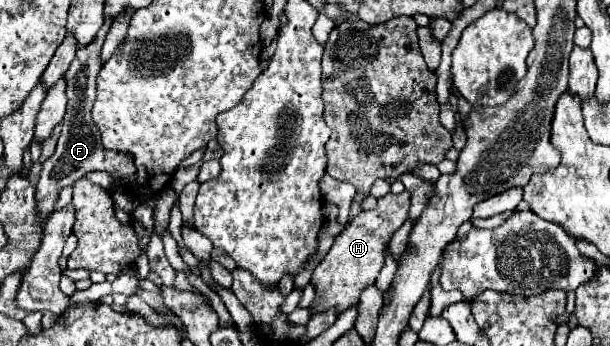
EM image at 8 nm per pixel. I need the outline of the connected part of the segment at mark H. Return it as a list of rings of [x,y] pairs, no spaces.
[[[405,190],[403,194],[387,194],[377,200],[377,208],[369,212],[359,212],[347,228],[335,238],[331,250],[327,256],[317,264],[321,270],[313,270],[311,284],[315,288],[315,300],[309,306],[311,316],[321,314],[325,310],[337,310],[341,314],[343,310],[355,306],[359,302],[359,294],[371,286],[383,268],[383,252],[385,244],[391,240],[393,232],[407,220],[409,216],[409,202],[411,202],[411,192]]]

